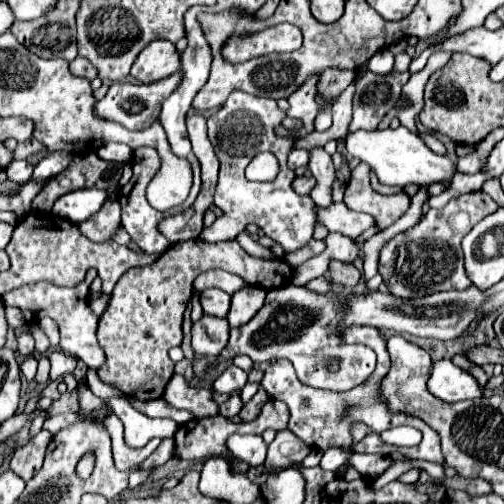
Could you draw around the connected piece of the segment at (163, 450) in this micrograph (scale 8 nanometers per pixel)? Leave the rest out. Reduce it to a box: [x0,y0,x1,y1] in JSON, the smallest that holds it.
[143,438,175,468]

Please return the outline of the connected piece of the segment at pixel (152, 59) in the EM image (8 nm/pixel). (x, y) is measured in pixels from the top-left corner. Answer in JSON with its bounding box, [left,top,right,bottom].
[131,40,179,84]

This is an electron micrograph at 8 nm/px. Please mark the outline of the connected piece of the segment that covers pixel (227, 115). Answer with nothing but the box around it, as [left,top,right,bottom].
[199,92,315,252]

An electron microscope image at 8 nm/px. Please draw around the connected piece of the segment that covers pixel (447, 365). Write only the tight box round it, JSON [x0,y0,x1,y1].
[427,360,483,402]

